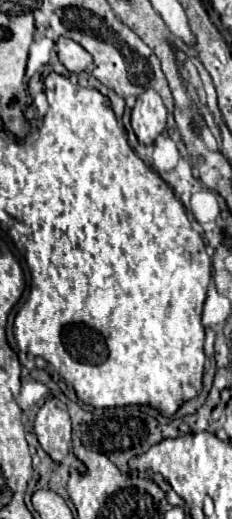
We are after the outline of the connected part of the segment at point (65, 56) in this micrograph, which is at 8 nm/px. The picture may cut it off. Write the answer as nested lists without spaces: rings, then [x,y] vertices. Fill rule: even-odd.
[[[60,38],[56,42],[56,50],[58,50],[58,58],[60,62],[68,68],[68,72],[72,74],[80,74],[86,72],[86,68],[92,64],[92,56],[74,40],[70,38]]]

